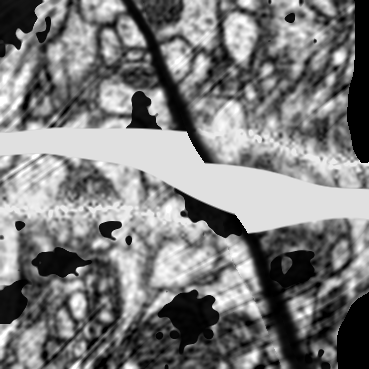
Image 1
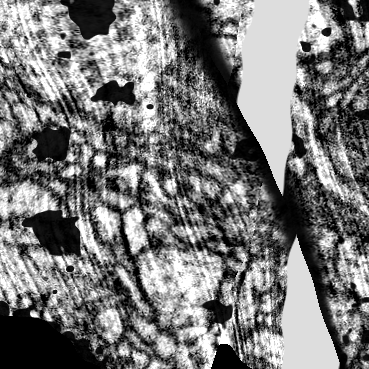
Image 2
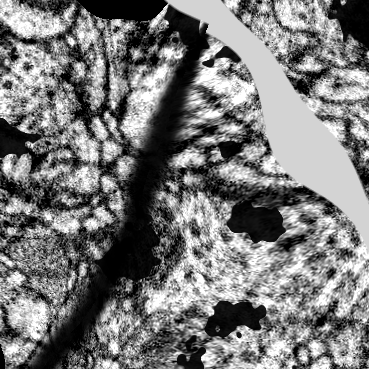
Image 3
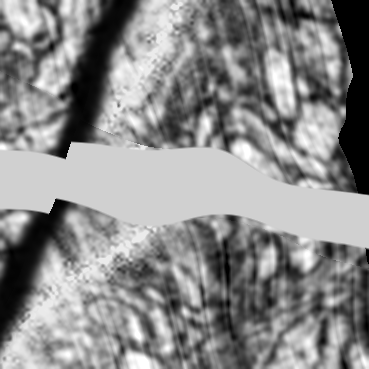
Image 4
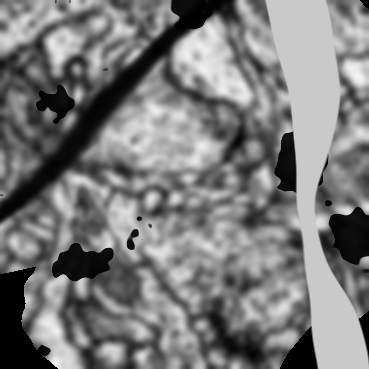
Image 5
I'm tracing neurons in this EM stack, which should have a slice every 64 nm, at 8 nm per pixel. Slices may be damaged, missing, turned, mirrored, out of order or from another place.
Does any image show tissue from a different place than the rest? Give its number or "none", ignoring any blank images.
1

